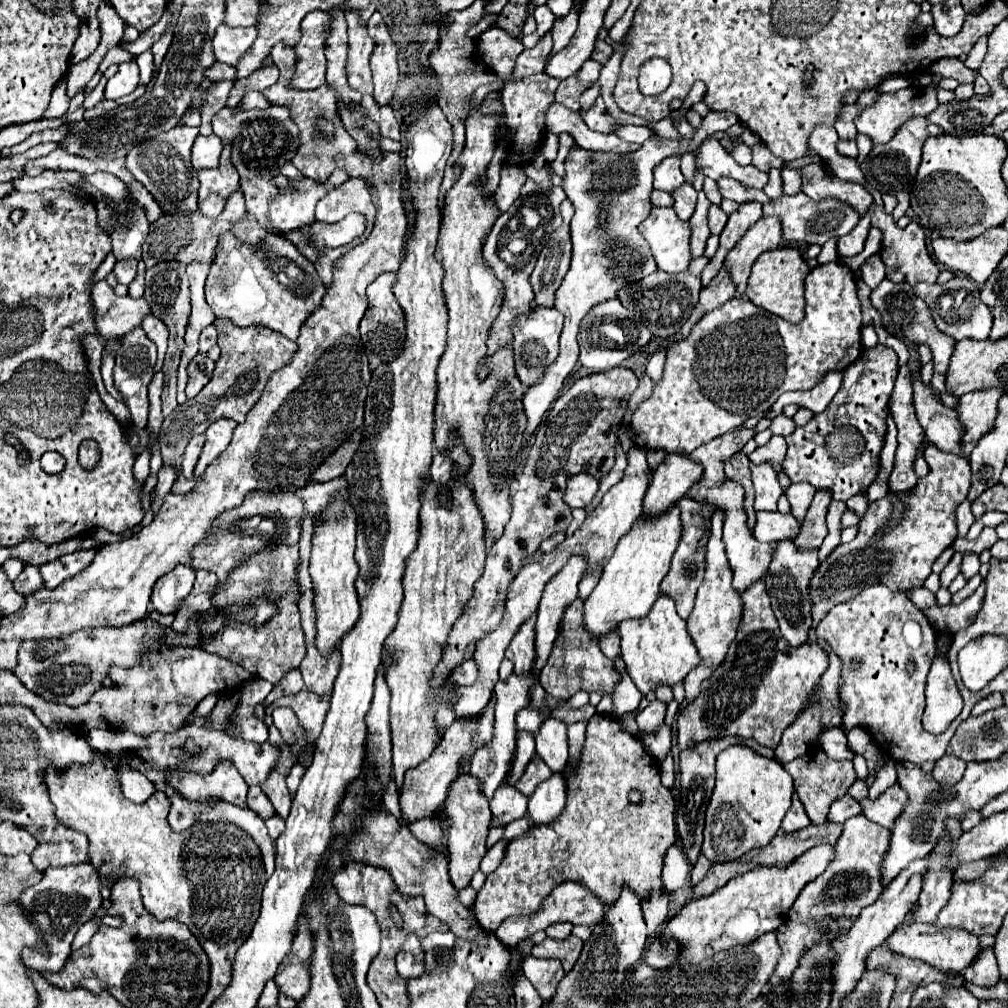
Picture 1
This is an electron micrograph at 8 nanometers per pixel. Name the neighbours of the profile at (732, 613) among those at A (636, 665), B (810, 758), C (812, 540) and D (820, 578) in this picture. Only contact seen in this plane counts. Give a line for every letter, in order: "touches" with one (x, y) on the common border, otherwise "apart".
A: touches (694, 644)
B: apart
C: apart
D: apart

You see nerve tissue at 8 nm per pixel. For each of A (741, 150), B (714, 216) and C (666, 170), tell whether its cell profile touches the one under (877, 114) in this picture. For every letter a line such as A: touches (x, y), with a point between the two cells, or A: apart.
A: apart
B: apart
C: apart

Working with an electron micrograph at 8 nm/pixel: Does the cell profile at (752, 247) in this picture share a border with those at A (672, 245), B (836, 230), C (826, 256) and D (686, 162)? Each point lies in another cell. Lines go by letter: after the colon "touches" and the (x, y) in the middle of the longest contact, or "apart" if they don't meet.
A: apart
B: touches (780, 225)
C: apart
D: apart

